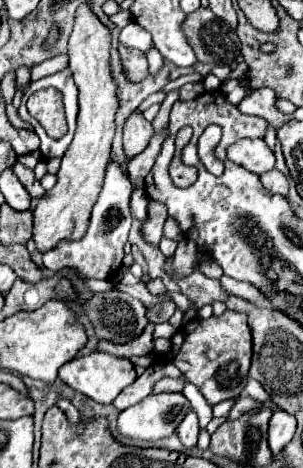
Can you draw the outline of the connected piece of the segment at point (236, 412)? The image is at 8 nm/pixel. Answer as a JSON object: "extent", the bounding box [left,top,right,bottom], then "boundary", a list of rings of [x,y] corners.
{"extent":[226,395,264,420],"boundary":[[[243,395],[240,396],[240,399],[236,401],[234,404],[234,410],[232,410],[232,414],[226,417],[227,420],[235,420],[241,417],[243,414],[253,411],[255,409],[259,409],[264,406],[263,403],[249,397]]]}

